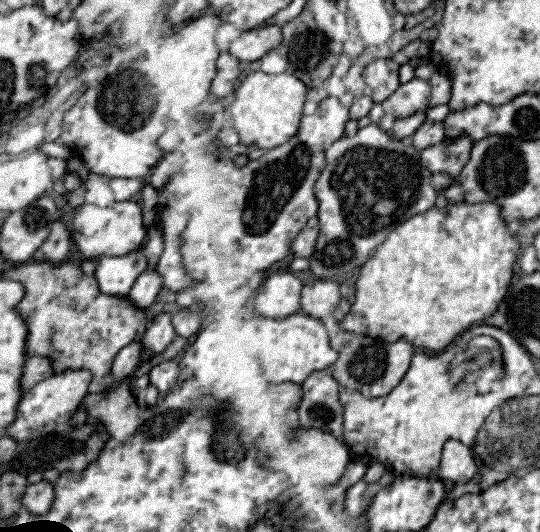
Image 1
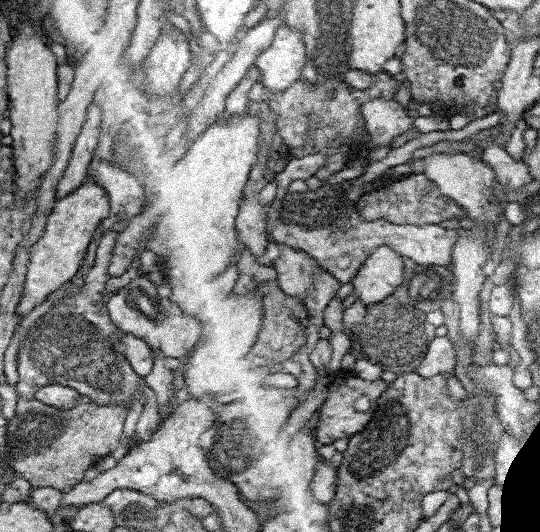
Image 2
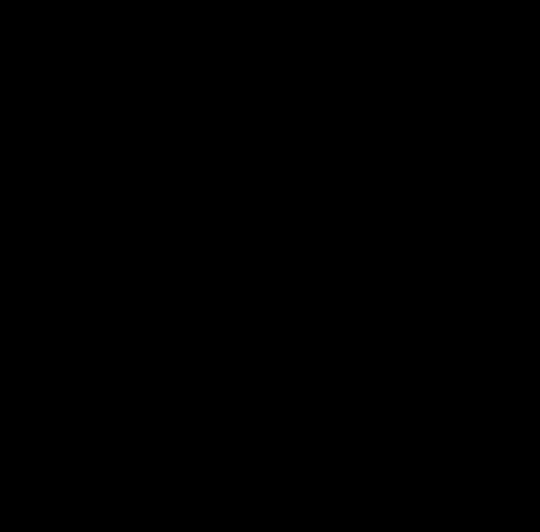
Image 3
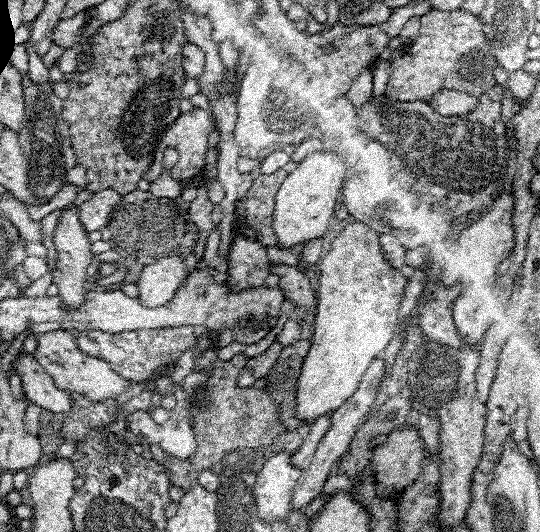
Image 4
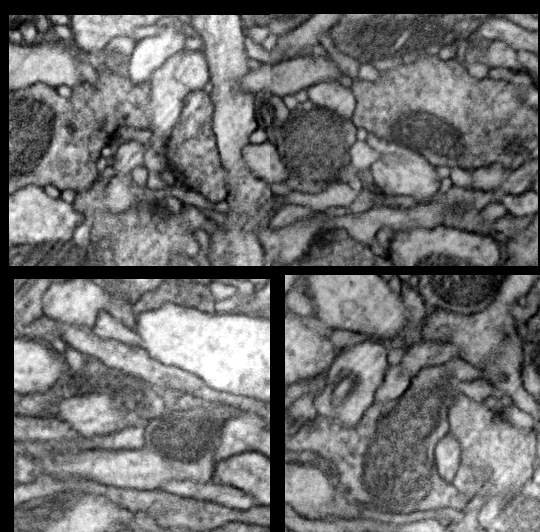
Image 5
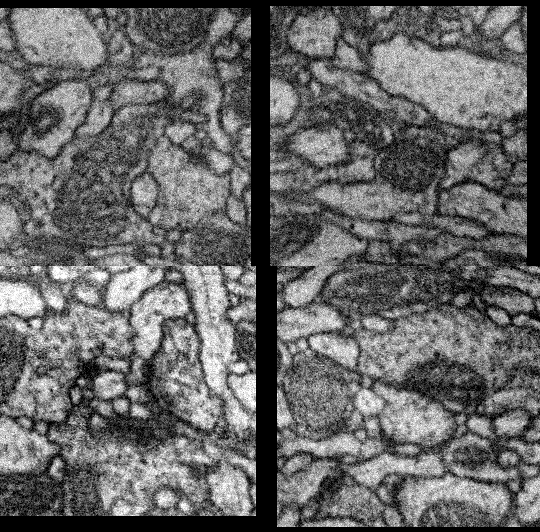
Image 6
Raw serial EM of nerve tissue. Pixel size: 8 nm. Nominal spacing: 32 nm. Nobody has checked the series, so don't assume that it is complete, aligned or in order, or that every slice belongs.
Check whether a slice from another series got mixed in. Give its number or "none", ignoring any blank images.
1

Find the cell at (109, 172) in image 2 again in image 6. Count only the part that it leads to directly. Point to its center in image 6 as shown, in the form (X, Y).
(471, 162)

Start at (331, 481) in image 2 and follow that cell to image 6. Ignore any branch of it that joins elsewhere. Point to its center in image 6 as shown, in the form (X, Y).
(508, 425)

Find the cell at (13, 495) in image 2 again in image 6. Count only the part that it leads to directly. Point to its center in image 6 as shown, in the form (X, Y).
(236, 212)

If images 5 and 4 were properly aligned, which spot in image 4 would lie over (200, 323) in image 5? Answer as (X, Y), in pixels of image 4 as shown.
(319, 354)

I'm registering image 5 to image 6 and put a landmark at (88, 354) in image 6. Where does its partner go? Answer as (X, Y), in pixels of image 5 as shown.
(113, 124)

